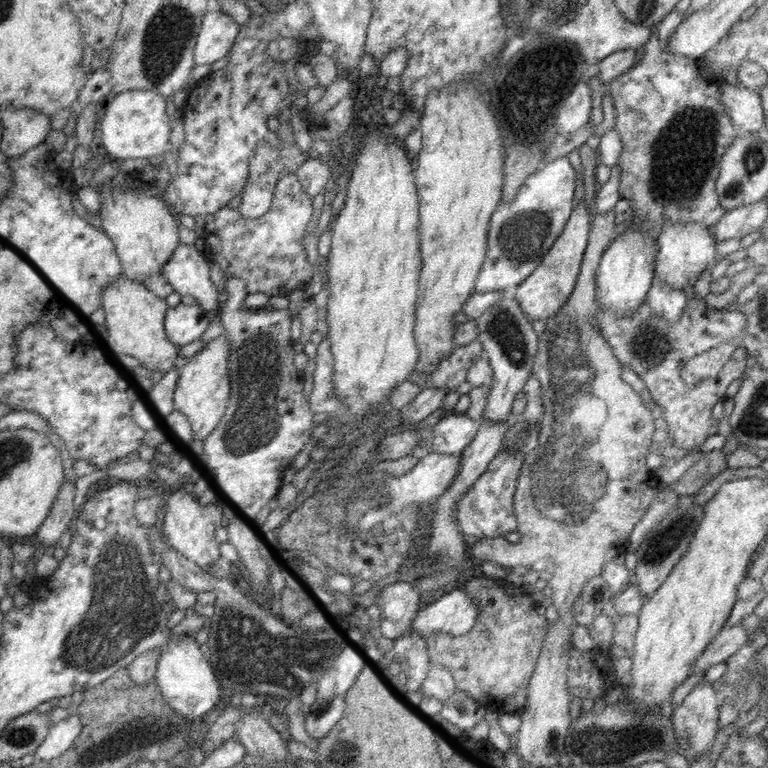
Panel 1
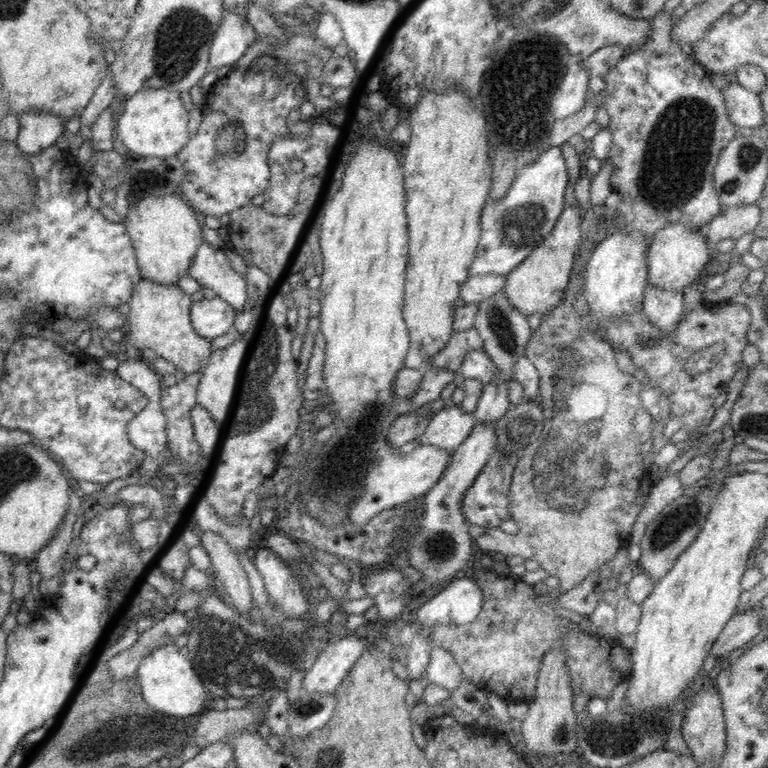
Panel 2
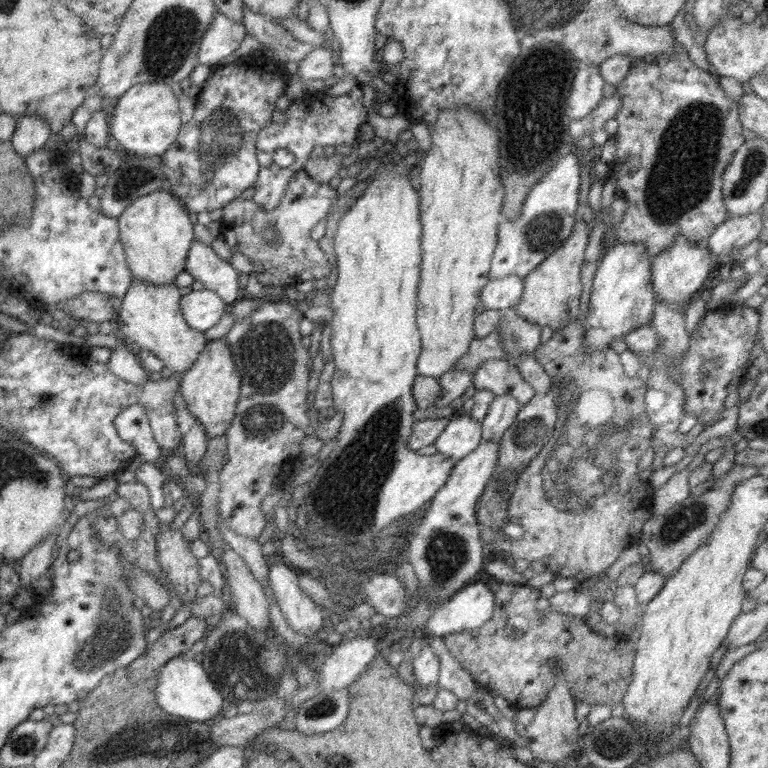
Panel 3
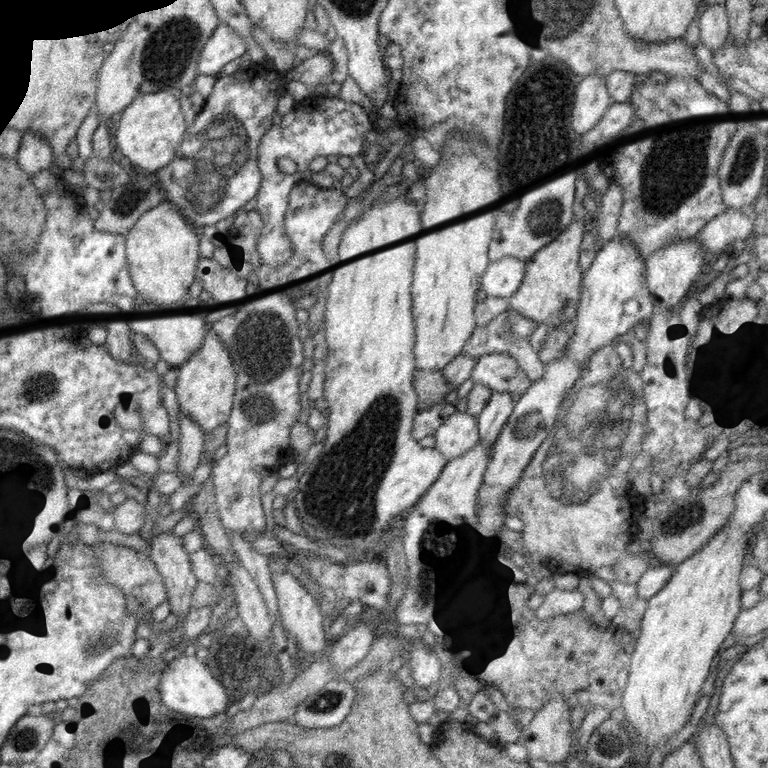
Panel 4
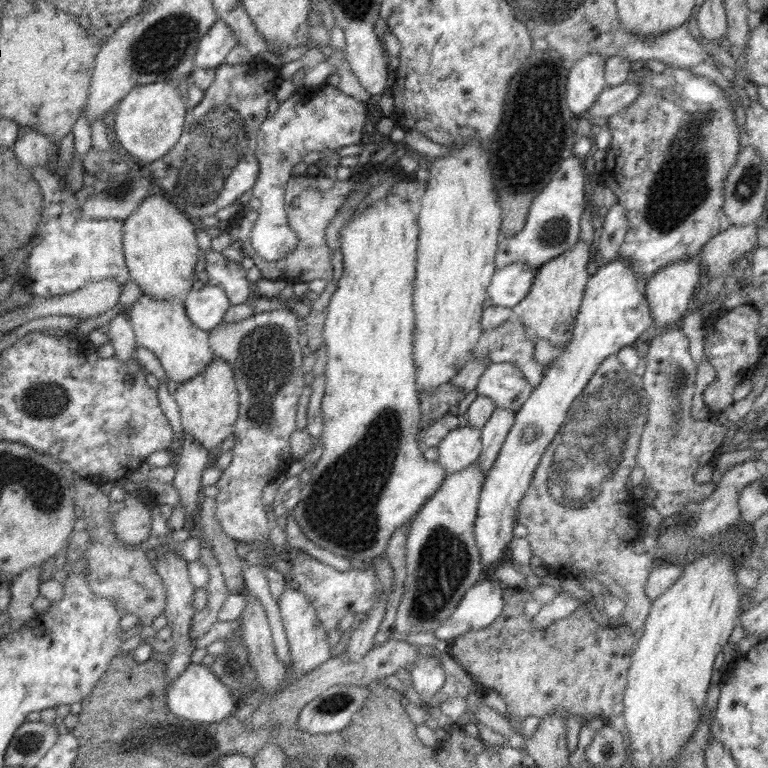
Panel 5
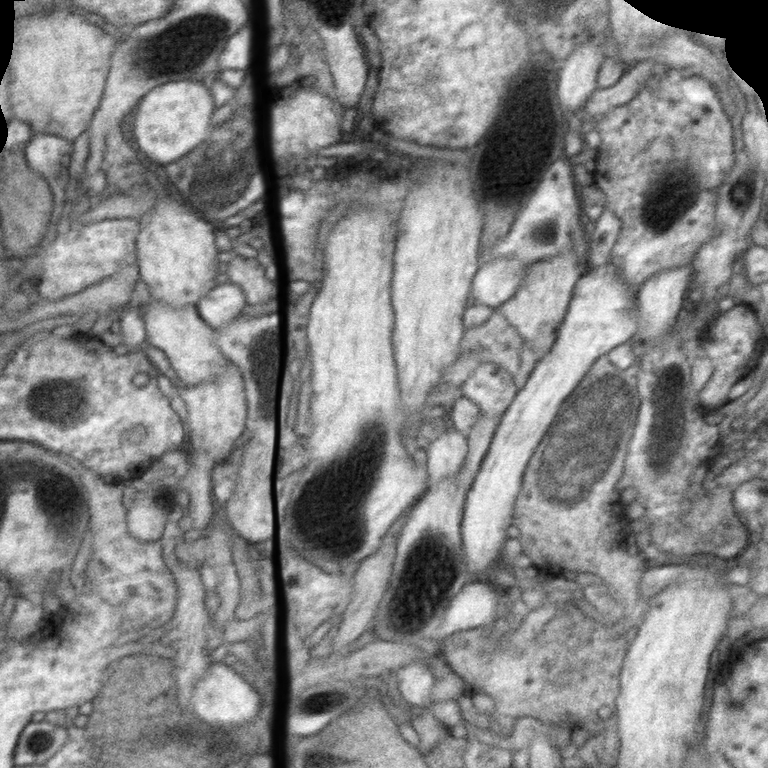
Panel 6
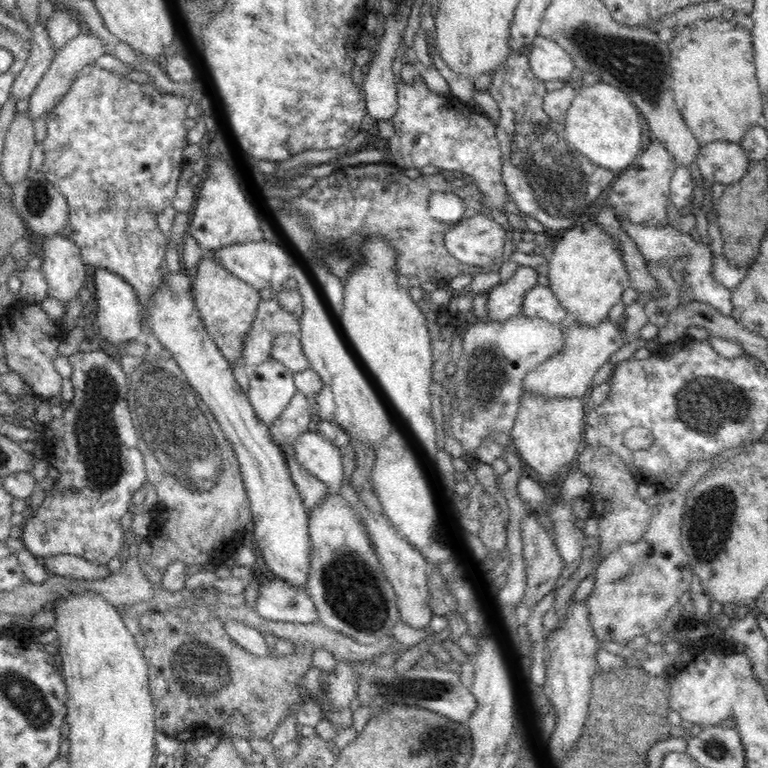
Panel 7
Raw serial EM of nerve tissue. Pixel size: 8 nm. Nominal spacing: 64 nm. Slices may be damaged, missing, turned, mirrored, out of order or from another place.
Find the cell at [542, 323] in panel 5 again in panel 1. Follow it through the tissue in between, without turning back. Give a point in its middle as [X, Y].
[541, 295]

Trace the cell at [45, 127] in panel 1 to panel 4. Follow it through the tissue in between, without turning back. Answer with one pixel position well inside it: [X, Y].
[35, 153]

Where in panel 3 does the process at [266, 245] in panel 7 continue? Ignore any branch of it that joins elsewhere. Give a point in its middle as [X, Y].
[506, 293]

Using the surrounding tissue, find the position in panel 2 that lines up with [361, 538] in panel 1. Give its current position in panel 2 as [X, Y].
[358, 525]

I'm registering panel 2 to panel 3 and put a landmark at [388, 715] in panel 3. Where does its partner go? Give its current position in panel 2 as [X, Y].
[380, 711]

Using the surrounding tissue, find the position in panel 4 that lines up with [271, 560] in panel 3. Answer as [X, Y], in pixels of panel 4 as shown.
[269, 553]

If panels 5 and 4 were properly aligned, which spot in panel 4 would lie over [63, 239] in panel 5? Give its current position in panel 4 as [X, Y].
[68, 255]

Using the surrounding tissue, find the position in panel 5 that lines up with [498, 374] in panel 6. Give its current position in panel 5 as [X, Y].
[514, 373]

